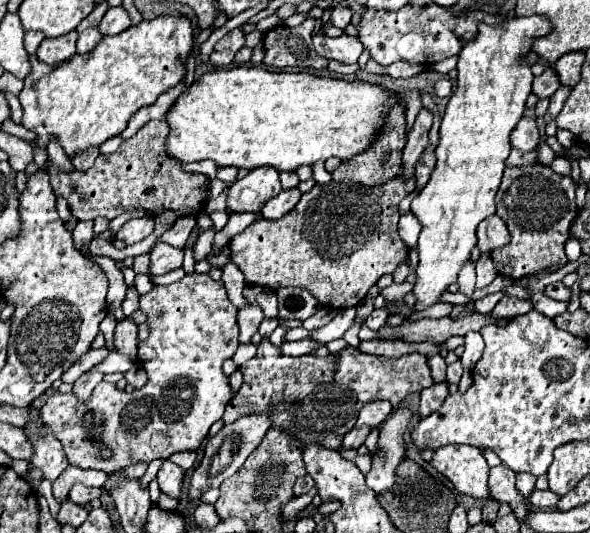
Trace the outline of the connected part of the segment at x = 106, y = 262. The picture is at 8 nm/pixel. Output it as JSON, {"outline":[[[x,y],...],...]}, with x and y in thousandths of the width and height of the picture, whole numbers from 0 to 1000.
{"outline":[[[147,469],[149,475],[153,475],[153,484],[161,492],[164,493],[173,505],[175,508],[178,510],[178,514],[183,518],[183,523],[185,523],[185,540],[183,540],[183,548],[181,548],[181,574],[183,574],[183,582],[186,585],[193,583],[197,578],[203,576],[205,574],[205,568],[208,567],[210,559],[212,559],[212,553],[214,553],[214,546],[215,546],[215,535],[210,527],[210,518],[205,510],[203,505],[200,505],[197,501],[197,492],[188,486],[188,484],[169,484],[166,480],[161,480],[161,478],[156,478],[154,473],[151,469]]]}

